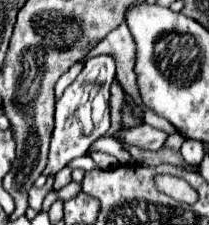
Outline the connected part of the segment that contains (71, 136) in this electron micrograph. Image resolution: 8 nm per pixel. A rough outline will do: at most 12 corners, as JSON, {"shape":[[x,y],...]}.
{"shape":[[111,55],[91,57],[55,103],[45,177],[109,129]]}

